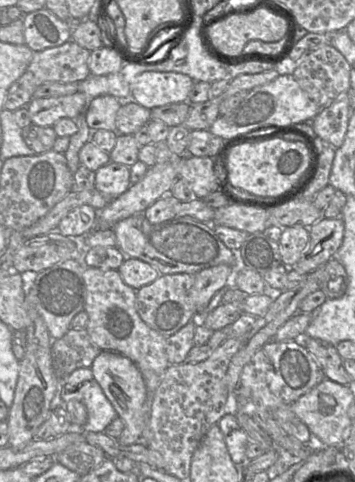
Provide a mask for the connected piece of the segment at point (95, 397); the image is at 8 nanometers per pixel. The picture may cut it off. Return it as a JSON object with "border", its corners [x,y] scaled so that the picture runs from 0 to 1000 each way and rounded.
{"border":[[[265,786],[242,807],[231,834],[245,849],[245,873],[223,890],[234,898],[296,898],[304,882],[332,865],[327,851],[296,822],[285,801]]]}

